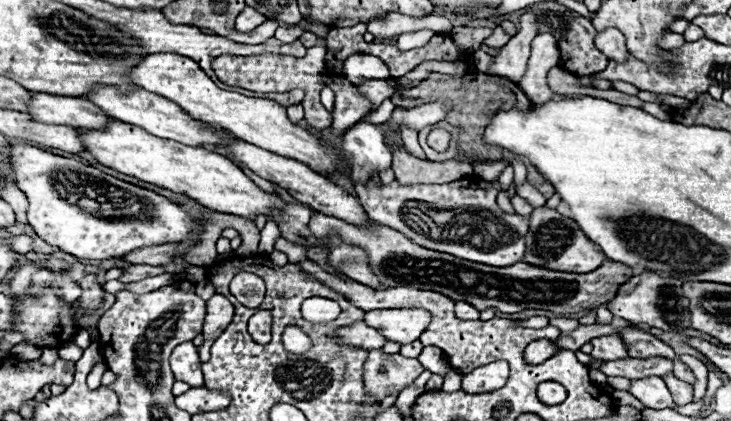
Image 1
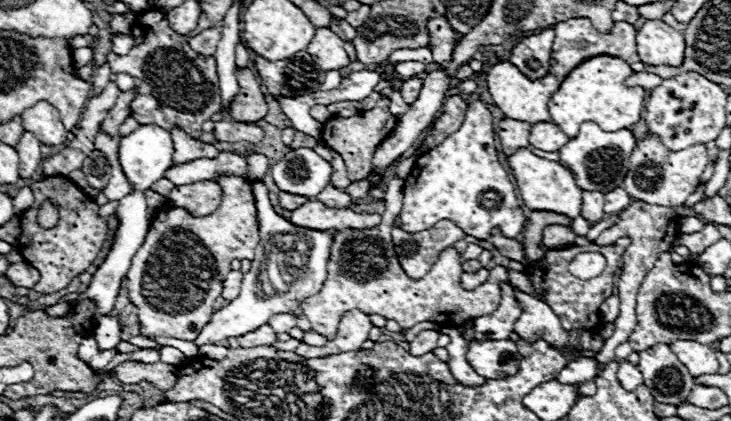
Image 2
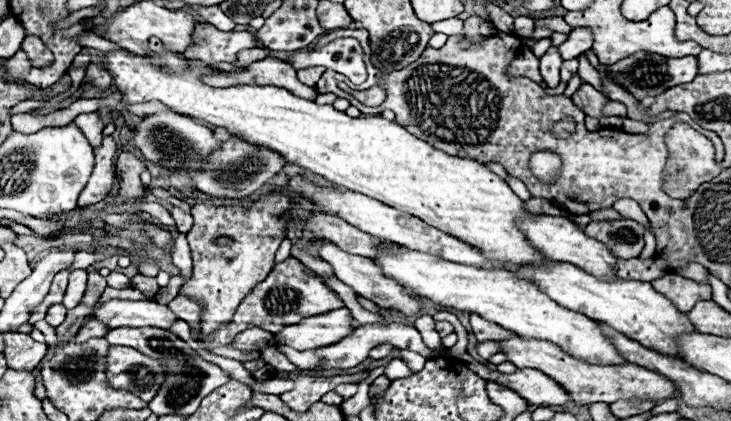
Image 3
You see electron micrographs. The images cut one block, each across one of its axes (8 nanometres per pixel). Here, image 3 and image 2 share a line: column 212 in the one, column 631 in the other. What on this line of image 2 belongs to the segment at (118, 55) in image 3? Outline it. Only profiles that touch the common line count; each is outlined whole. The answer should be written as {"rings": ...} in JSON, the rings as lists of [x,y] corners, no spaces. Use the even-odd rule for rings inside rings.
{"rings":[[[596,56],[574,68],[558,92],[552,96],[548,104],[550,116],[556,126],[560,126],[568,138],[578,136],[578,128],[582,122],[596,122],[606,132],[616,132],[620,128],[630,128],[640,120],[640,112],[644,108],[644,88],[628,88],[624,80],[632,74],[628,62],[612,56]]]}

